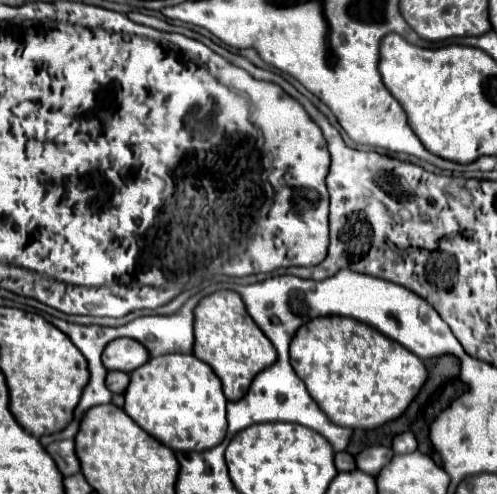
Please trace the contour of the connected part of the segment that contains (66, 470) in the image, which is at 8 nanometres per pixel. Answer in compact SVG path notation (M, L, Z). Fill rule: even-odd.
M74 440L52 442L50 446L46 446L46 452L52 456L58 470L64 476L72 476L72 474L80 472L80 464L78 464L78 458L74 454Z

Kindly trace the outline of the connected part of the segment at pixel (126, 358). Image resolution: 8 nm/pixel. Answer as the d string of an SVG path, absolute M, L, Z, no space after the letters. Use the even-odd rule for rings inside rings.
M116 338L102 352L102 362L108 370L132 372L146 360L148 350L134 338Z

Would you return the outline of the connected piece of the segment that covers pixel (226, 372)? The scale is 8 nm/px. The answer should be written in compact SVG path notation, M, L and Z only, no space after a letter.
M218 290L194 308L194 356L212 366L222 380L226 400L234 402L248 392L254 376L276 360L276 350L246 312L242 298L232 290Z

